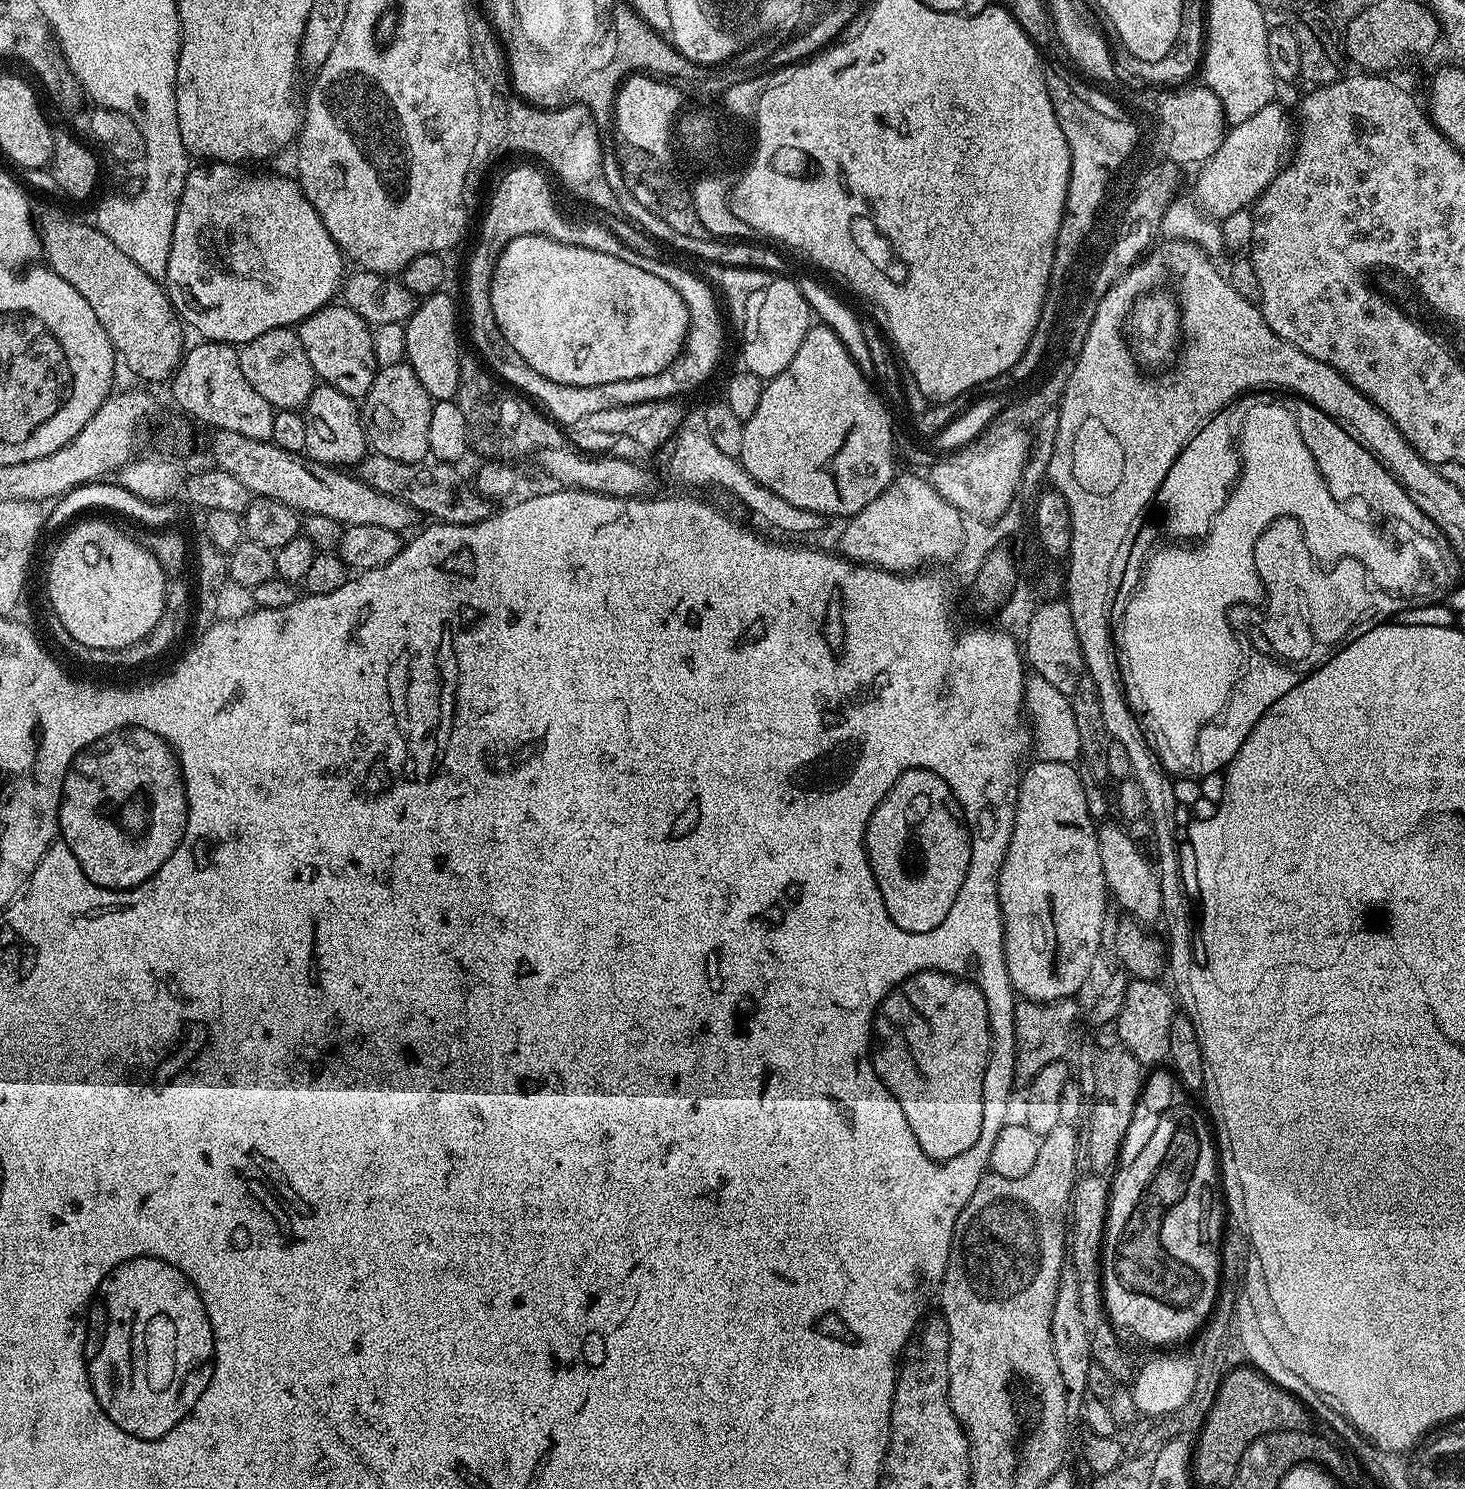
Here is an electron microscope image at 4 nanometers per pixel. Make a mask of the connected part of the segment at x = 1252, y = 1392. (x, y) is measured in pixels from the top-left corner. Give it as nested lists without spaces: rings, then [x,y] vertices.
[[[1236,1366],[1229,1369],[1221,1379],[1224,1382],[1222,1392],[1220,1392],[1214,1412],[1208,1420],[1204,1438],[1196,1438],[1194,1448],[1220,1448],[1220,1452],[1228,1452],[1228,1456],[1232,1456],[1232,1460],[1224,1460],[1224,1464],[1236,1464],[1236,1452],[1240,1452],[1240,1444],[1226,1444],[1226,1442],[1230,1442],[1234,1432],[1250,1426],[1250,1424],[1256,1424],[1264,1418],[1273,1423],[1280,1417],[1283,1426],[1294,1431],[1291,1433],[1309,1433],[1306,1431],[1311,1428],[1312,1420],[1314,1421],[1311,1411],[1306,1410],[1297,1395],[1291,1394],[1267,1380],[1258,1370],[1250,1366]]]

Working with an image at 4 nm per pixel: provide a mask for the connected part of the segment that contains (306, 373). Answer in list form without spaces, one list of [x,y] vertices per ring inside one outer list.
[[[295,327],[279,328],[270,330],[258,338],[254,338],[250,343],[243,345],[238,352],[242,374],[246,374],[246,382],[254,386],[254,391],[262,394],[266,402],[270,402],[277,410],[300,410],[308,399],[313,399],[318,388],[318,377],[314,366],[310,366],[310,357],[306,355],[306,346],[302,346],[302,338]]]

